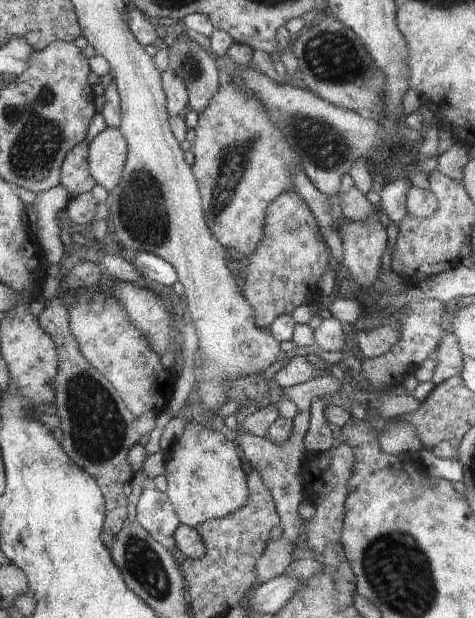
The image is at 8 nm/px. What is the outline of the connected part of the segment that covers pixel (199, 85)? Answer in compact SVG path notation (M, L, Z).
M184 32L169 49L168 66L184 81L188 91L188 110L198 115L210 104L221 88L218 82L219 61L210 48L204 48Z

